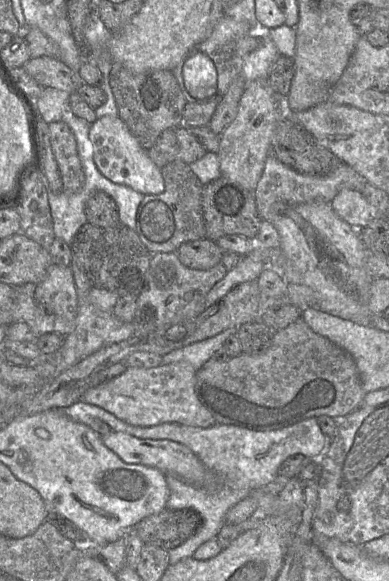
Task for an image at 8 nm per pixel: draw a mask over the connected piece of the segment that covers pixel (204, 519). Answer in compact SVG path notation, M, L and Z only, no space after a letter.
M78 401L71 406L64 409L54 409L61 410L67 417L73 421L83 423L90 426L95 419L99 419L111 427L115 432L123 432L140 439L152 439L152 440L171 440L180 444L187 446L201 461L201 463L206 467L206 469L213 475L220 479L220 484L216 489L208 489L201 486L196 486L183 481L182 479L166 474L166 481L169 488L169 498L166 503L166 507L172 510L179 509L192 509L199 514L201 517L201 525L195 532L193 536L187 539L181 545L169 549L169 565L174 565L184 558L190 558L194 554L195 550L204 542L215 539L218 531L224 524L225 515L227 511L241 501L243 498L248 496L252 491L257 490L270 482L277 480L278 470L281 464L290 456L296 454L302 454L308 459L319 459L320 456L329 446L329 439L323 434L316 418L309 418L300 421L291 426L270 430L270 431L254 431L238 426L215 424L208 428L187 426L179 423L169 422L158 424L148 427L140 427L130 425L113 414L107 412L106 410L88 404L83 401Z

